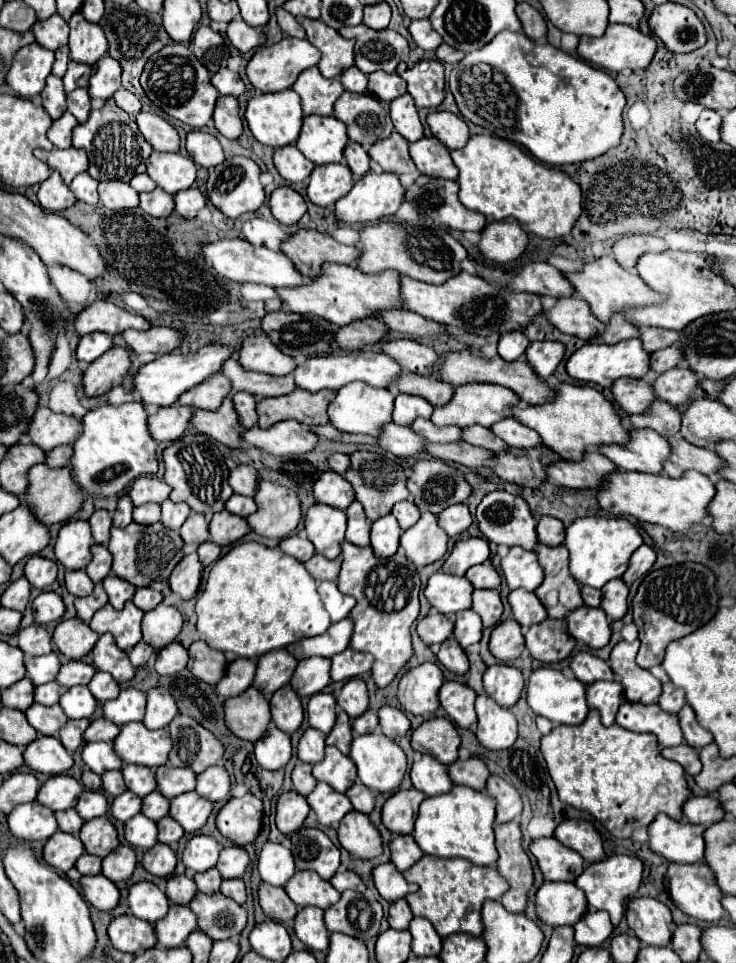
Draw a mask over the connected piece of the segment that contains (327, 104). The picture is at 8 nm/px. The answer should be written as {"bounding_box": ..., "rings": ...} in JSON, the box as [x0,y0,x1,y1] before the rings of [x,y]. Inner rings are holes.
{"bounding_box":[291,67,343,115],"rings":[[[317,67],[305,69],[291,87],[301,97],[303,115],[333,115],[333,105],[343,93],[339,79],[325,79]]]}

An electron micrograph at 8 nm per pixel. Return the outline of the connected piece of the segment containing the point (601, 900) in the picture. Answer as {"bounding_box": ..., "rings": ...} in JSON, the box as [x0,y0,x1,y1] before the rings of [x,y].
{"bounding_box":[575,855,643,925],"rings":[[[611,855],[599,863],[593,863],[585,867],[585,871],[575,879],[575,885],[585,891],[589,905],[595,909],[603,909],[611,915],[611,923],[617,925],[625,913],[625,901],[631,897],[641,883],[643,875],[643,863],[637,857],[627,857],[627,855]]]}

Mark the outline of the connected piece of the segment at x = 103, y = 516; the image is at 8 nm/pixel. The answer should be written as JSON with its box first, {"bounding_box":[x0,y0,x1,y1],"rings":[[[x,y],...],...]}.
{"bounding_box":[89,509,111,545],"rings":[[[99,509],[91,515],[89,519],[91,523],[91,533],[93,533],[93,539],[95,543],[101,543],[101,545],[107,545],[109,543],[109,529],[111,529],[111,517],[105,509]]]}

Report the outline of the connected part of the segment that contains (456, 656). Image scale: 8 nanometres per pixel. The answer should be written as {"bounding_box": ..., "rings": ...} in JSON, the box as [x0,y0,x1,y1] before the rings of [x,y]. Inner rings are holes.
{"bounding_box":[437,637,469,675],"rings":[[[449,637],[447,641],[443,641],[439,653],[437,653],[437,659],[451,671],[451,673],[457,673],[457,675],[465,675],[469,671],[469,661],[467,661],[467,655],[465,651],[461,649],[461,645]]]}

